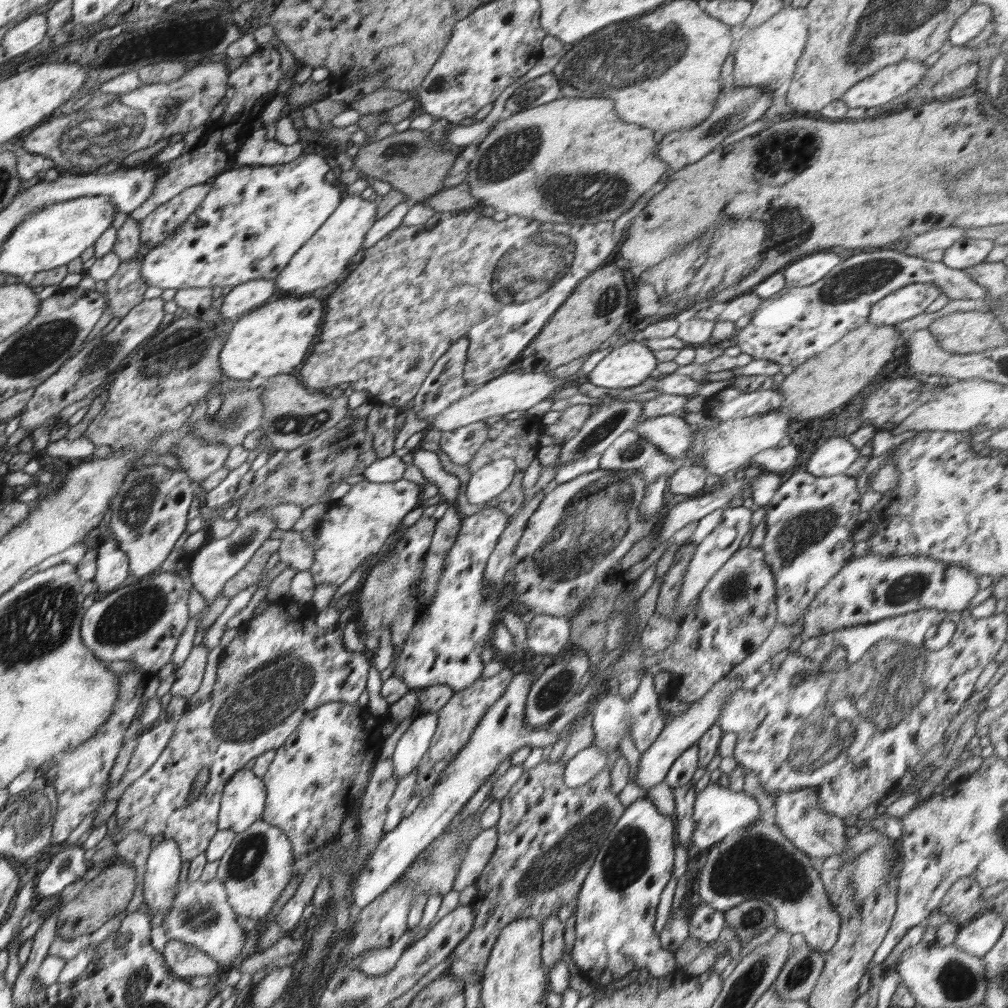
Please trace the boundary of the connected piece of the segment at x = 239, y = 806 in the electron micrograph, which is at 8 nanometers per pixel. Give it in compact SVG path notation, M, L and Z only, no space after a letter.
M242 768L233 774L224 788L218 813L218 830L232 829L239 833L246 830L254 822L262 819L266 804L266 788L262 777L258 777L250 768Z

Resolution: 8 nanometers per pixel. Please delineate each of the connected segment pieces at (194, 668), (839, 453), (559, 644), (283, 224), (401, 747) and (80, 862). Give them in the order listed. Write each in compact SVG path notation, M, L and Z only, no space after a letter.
M194 645L187 659L179 666L171 678L173 685L169 692L182 698L192 698L196 694L206 668L208 649L204 645Z
M832 437L821 444L810 456L806 470L818 476L832 476L850 473L850 465L860 456L859 449L848 439Z
M536 615L527 624L528 650L548 656L549 661L561 659L569 651L569 634L569 620L566 617Z
M318 153L299 156L288 164L276 166L229 167L209 181L211 187L205 199L188 220L174 231L173 238L162 242L162 246L142 252L140 275L146 285L163 290L220 287L227 291L250 280L276 279L345 196L342 186L335 187L324 180L324 175L332 167L332 161Z
M436 713L420 714L400 738L392 758L392 771L396 782L406 778L419 766L428 751L437 728Z
M68 848L51 858L36 882L35 893L39 898L60 894L68 884L78 881L90 870L92 864L84 859L85 851L80 848Z

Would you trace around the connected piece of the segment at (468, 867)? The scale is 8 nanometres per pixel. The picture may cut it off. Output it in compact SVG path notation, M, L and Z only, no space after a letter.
M493 826L482 830L480 834L469 844L466 860L462 862L460 870L456 873L451 890L459 893L477 882L480 873L484 871L488 860L493 856L498 840L498 829Z

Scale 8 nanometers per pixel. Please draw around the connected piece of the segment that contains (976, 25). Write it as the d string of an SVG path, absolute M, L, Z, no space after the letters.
M974 3L956 20L949 32L949 46L962 46L978 36L984 26L993 20L994 14L987 4Z

